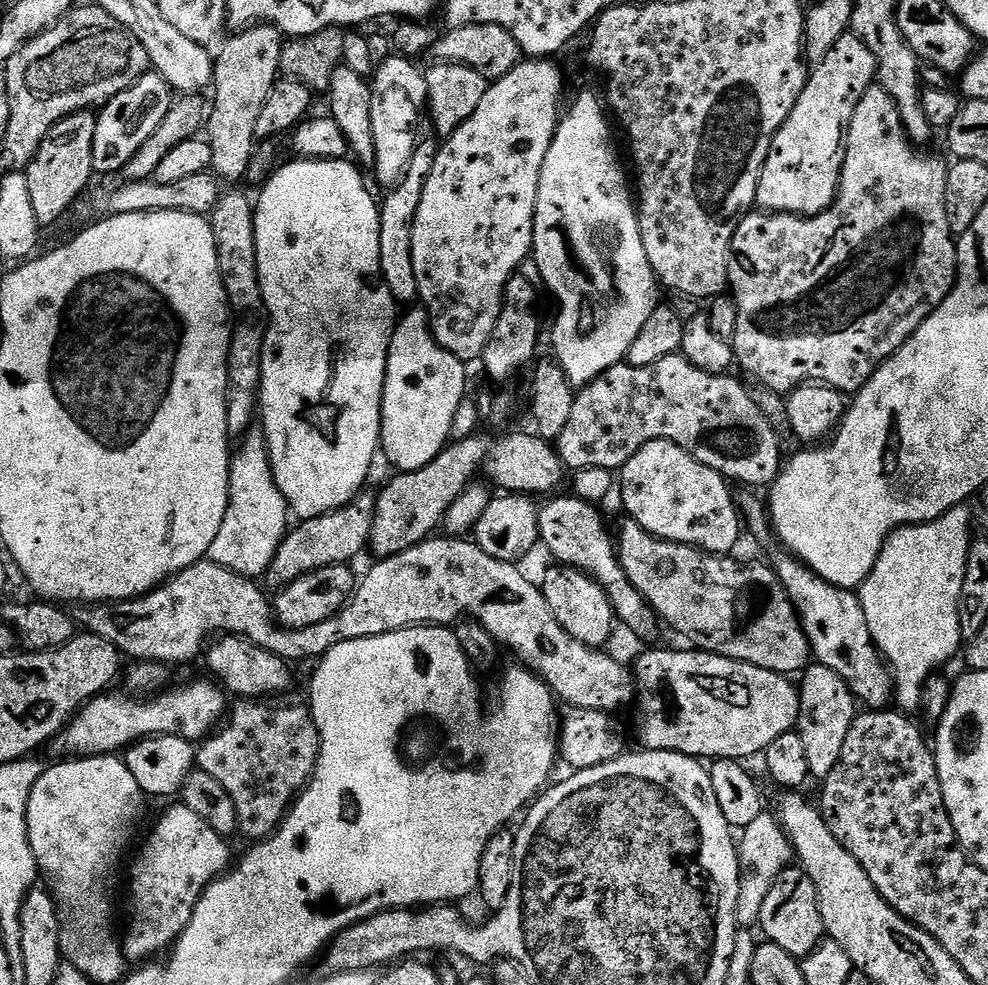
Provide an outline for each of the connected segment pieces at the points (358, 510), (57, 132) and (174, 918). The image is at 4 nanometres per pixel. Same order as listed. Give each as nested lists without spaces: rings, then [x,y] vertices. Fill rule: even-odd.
[[[361,492],[345,508],[327,512],[313,520],[300,520],[297,528],[295,525],[284,537],[278,554],[274,554],[274,562],[268,568],[266,580],[275,586],[283,586],[319,568],[352,562],[363,548],[365,550],[369,547],[377,499],[370,492]]]
[[[95,111],[75,112],[62,118],[46,134],[38,154],[26,169],[30,200],[34,205],[36,220],[41,226],[56,224],[89,191],[94,179]]]
[[[176,802],[160,816],[160,821],[152,828],[140,857],[132,864],[132,925],[128,928],[128,937],[123,937],[122,947],[129,961],[148,962],[159,952],[167,953],[175,945],[177,938],[186,930],[190,918],[200,901],[200,895],[208,889],[216,877],[227,872],[229,841],[220,836],[203,820],[197,812],[183,802]]]

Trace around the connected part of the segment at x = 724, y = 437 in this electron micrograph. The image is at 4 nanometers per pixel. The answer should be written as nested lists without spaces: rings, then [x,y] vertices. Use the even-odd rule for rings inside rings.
[[[683,354],[662,358],[662,362],[654,362],[654,366],[636,368],[627,362],[618,363],[579,389],[574,398],[574,410],[570,410],[570,422],[566,422],[566,430],[562,430],[560,435],[558,451],[560,461],[568,470],[620,470],[638,450],[642,450],[642,446],[652,440],[674,442],[693,453],[703,464],[711,466],[715,472],[721,472],[729,481],[737,480],[740,484],[771,485],[782,467],[779,438],[751,398],[749,389],[743,388],[732,374],[698,370],[698,366],[691,364]]]

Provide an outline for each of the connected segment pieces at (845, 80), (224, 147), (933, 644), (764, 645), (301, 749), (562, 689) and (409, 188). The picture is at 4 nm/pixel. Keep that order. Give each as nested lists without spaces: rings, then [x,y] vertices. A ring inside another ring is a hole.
[[[851,34],[838,38],[838,42],[834,42],[834,50],[830,50],[830,54],[826,54],[826,58],[822,58],[809,71],[808,81],[802,90],[802,94],[798,98],[798,102],[794,106],[794,110],[790,110],[790,114],[786,118],[784,125],[777,130],[772,139],[772,149],[768,151],[766,162],[762,166],[762,174],[758,182],[758,190],[756,191],[756,204],[761,209],[768,212],[791,212],[794,216],[817,216],[820,212],[824,212],[836,201],[836,192],[840,189],[840,171],[844,165],[844,145],[846,143],[846,129],[848,123],[854,118],[854,110],[858,106],[858,102],[862,98],[862,94],[866,94],[866,90],[873,87],[876,80],[876,59],[874,54],[863,44],[857,36]]]
[[[263,22],[255,26],[249,26],[237,31],[217,51],[214,56],[214,89],[212,100],[210,96],[210,111],[206,116],[206,136],[212,145],[212,166],[211,171],[221,181],[241,180],[248,175],[248,167],[252,161],[252,153],[256,151],[258,137],[256,127],[258,117],[262,114],[262,106],[270,98],[276,81],[281,75],[280,71],[280,50],[282,47],[282,34],[271,24]]]
[[[951,508],[947,514],[938,520],[931,520],[925,524],[906,524],[896,529],[884,542],[884,549],[880,552],[878,562],[874,562],[874,570],[864,579],[864,583],[858,589],[858,595],[862,602],[862,610],[866,614],[866,626],[870,626],[872,640],[876,644],[880,655],[884,657],[894,677],[894,700],[901,709],[919,709],[926,696],[926,685],[933,675],[941,671],[940,668],[952,655],[959,653],[962,648],[962,637],[960,635],[960,595],[962,594],[962,582],[966,574],[966,562],[968,561],[968,520],[963,516],[960,508]]]
[[[624,518],[624,521],[620,524],[620,529],[615,529],[614,539],[616,542],[616,552],[620,555],[620,565],[630,578],[630,582],[644,595],[645,600],[651,605],[657,617],[659,617],[663,623],[665,620],[674,631],[681,632],[681,634],[692,643],[689,645],[695,646],[702,652],[713,652],[719,656],[741,660],[742,662],[753,664],[759,668],[781,672],[782,675],[786,677],[791,677],[793,675],[792,672],[796,672],[795,674],[803,673],[804,669],[808,667],[810,661],[813,659],[812,647],[806,638],[804,625],[800,622],[800,616],[797,614],[796,608],[792,604],[790,594],[784,589],[782,582],[776,576],[775,567],[768,565],[767,568],[764,564],[743,564],[742,561],[735,560],[735,555],[732,554],[705,552],[703,548],[696,548],[692,544],[679,544],[673,540],[663,540],[647,532],[641,524],[631,518]]]
[[[288,698],[237,699],[227,713],[226,723],[217,727],[196,749],[199,771],[210,774],[210,778],[218,778],[218,782],[226,786],[238,810],[239,835],[249,836],[252,842],[259,842],[275,832],[293,800],[308,785],[308,779],[316,769],[316,759],[320,756],[320,735],[312,720],[311,707],[307,703],[284,699]]]
[[[447,534],[437,535],[435,538],[423,540],[421,544],[410,546],[409,549],[402,550],[401,553],[394,554],[393,556],[384,559],[377,559],[376,565],[365,574],[364,577],[359,577],[358,583],[355,585],[352,597],[348,599],[342,606],[342,610],[338,610],[338,614],[334,614],[330,618],[326,618],[326,622],[318,622],[318,626],[306,626],[305,628],[285,628],[281,626],[276,618],[274,611],[273,601],[270,596],[267,596],[262,589],[259,588],[255,579],[243,576],[237,572],[226,570],[226,566],[218,566],[214,561],[207,558],[199,560],[194,566],[190,566],[186,570],[182,570],[171,580],[164,581],[158,588],[153,588],[152,591],[147,592],[144,596],[136,596],[133,600],[113,600],[105,603],[103,606],[84,606],[78,615],[78,620],[81,625],[84,624],[89,633],[94,636],[101,636],[106,638],[108,642],[115,645],[117,649],[125,656],[133,656],[131,659],[136,662],[155,662],[165,666],[173,666],[172,664],[184,664],[187,660],[192,660],[196,655],[203,653],[206,648],[204,640],[211,641],[213,638],[219,637],[221,634],[228,633],[233,636],[246,636],[249,640],[253,640],[260,648],[265,648],[267,652],[273,652],[274,655],[280,656],[282,659],[289,662],[295,660],[312,660],[327,654],[334,646],[338,646],[342,642],[354,642],[358,638],[366,638],[367,640],[374,640],[383,638],[386,634],[397,632],[403,628],[415,629],[417,626],[452,626],[463,617],[472,617],[477,620],[482,626],[486,628],[490,635],[495,638],[500,646],[505,649],[512,648],[512,652],[517,656],[519,663],[527,668],[529,672],[536,673],[545,684],[552,690],[552,695],[556,697],[557,701],[563,702],[565,705],[574,708],[585,708],[586,710],[602,710],[603,712],[615,713],[616,708],[620,708],[623,704],[633,703],[634,697],[637,695],[636,678],[631,667],[628,668],[624,664],[619,664],[612,656],[607,656],[604,650],[596,646],[589,646],[583,644],[581,640],[576,640],[570,634],[566,634],[566,630],[558,622],[558,618],[554,618],[554,614],[550,610],[550,606],[546,602],[541,585],[536,584],[532,580],[527,580],[522,573],[519,572],[515,563],[507,560],[499,560],[490,554],[486,554],[486,550],[482,550],[471,539],[468,538],[453,538]]]
[[[435,135],[421,139],[410,158],[406,174],[380,204],[380,273],[384,275],[386,286],[397,305],[412,306],[417,303],[420,291],[414,278],[414,258],[412,257],[412,231],[418,206],[422,203],[422,190],[426,190],[426,178],[434,170],[434,158],[438,151]],[[408,304],[408,305],[404,305]]]

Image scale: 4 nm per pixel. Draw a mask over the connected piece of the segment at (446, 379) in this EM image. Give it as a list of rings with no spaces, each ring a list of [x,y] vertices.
[[[416,306],[405,312],[408,313],[405,316],[403,313],[397,319],[396,329],[392,331],[390,338],[380,415],[380,447],[383,459],[385,456],[396,470],[410,474],[434,460],[449,443],[454,426],[454,414],[458,414],[458,406],[466,398],[464,387],[468,384],[468,376],[464,373],[465,361],[450,354],[434,338],[427,311],[423,307]]]

